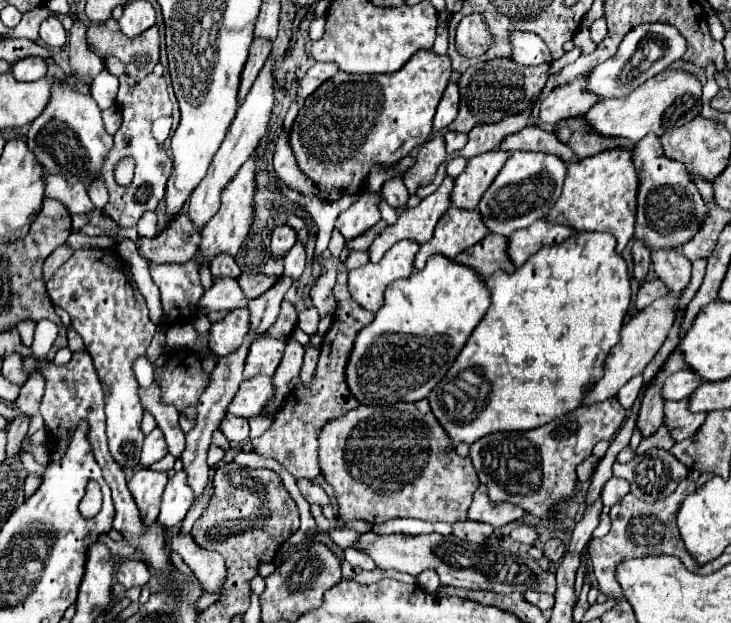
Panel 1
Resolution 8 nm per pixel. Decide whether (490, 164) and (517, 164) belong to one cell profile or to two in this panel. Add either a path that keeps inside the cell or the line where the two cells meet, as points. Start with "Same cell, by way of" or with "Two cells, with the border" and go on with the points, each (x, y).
Two cells, with the border (478, 209), (479, 202), (483, 199), (483, 194), (486, 194), (489, 186), (495, 181), (497, 174), (505, 166), (505, 162), (510, 158), (510, 153)

